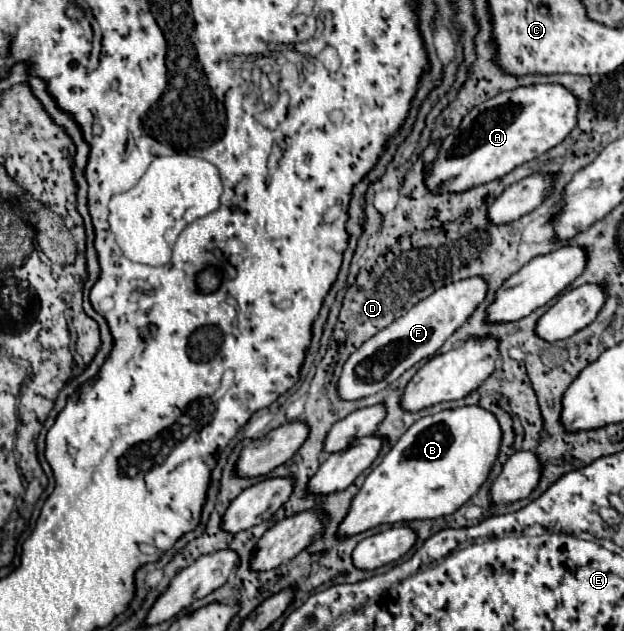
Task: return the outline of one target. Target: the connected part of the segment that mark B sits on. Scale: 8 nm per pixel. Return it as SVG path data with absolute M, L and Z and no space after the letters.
M457 407L421 417L367 475L363 487L353 497L345 521L337 529L337 537L353 537L385 523L437 519L455 513L487 479L499 455L499 443L499 423L481 407Z

